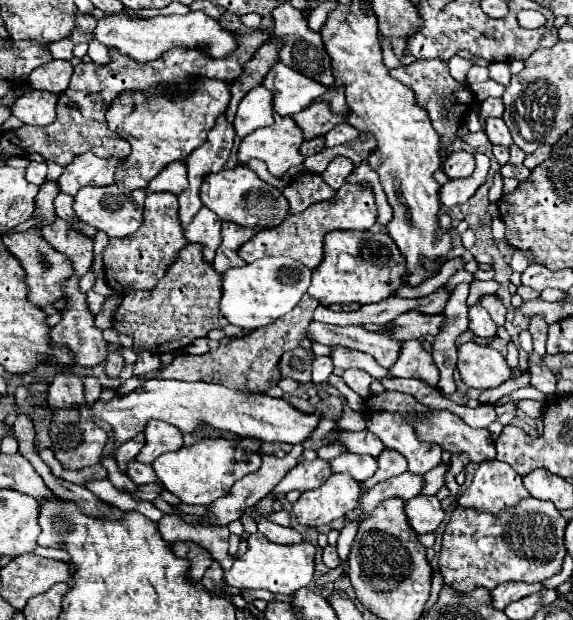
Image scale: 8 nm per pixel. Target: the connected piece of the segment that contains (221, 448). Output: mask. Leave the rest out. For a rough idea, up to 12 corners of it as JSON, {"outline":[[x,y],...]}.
{"outline":[[233,440],[163,454],[161,484],[181,502],[209,506],[245,474],[257,452]]}

